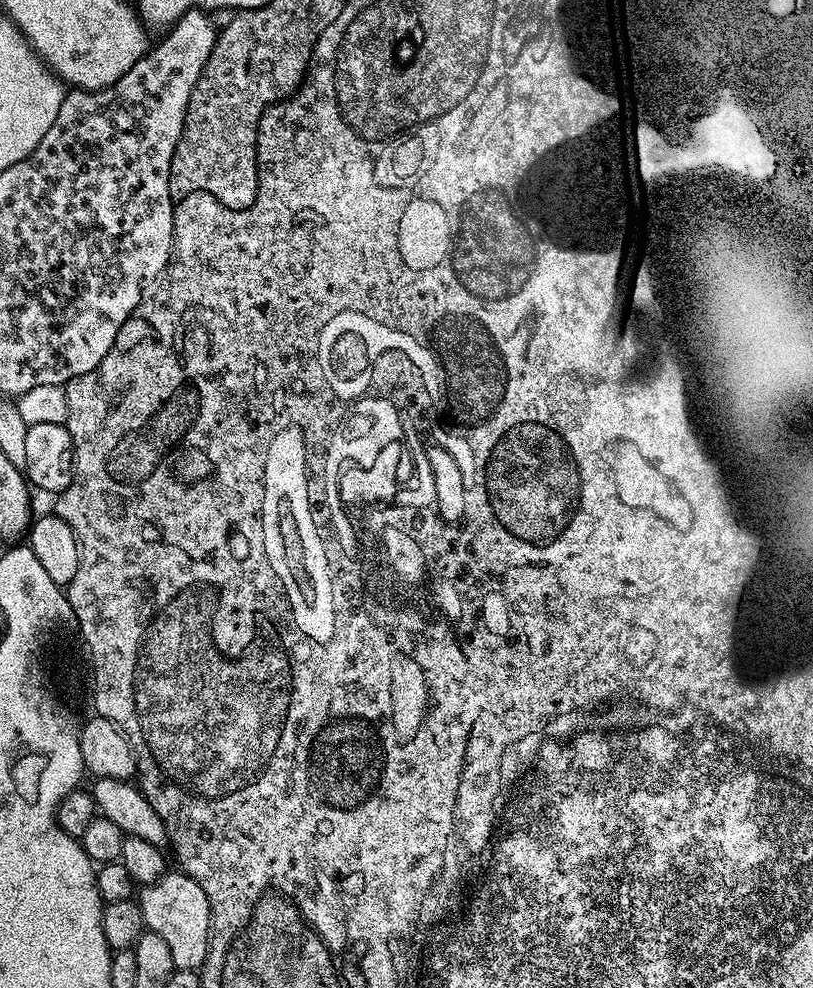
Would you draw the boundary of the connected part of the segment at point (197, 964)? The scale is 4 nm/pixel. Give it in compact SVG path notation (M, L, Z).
M182 870L165 871L153 884L143 885L138 892L138 903L142 910L144 927L158 934L170 946L173 969L190 968L200 970L208 959L208 940L212 936L212 911L206 898L206 890L200 888Z

